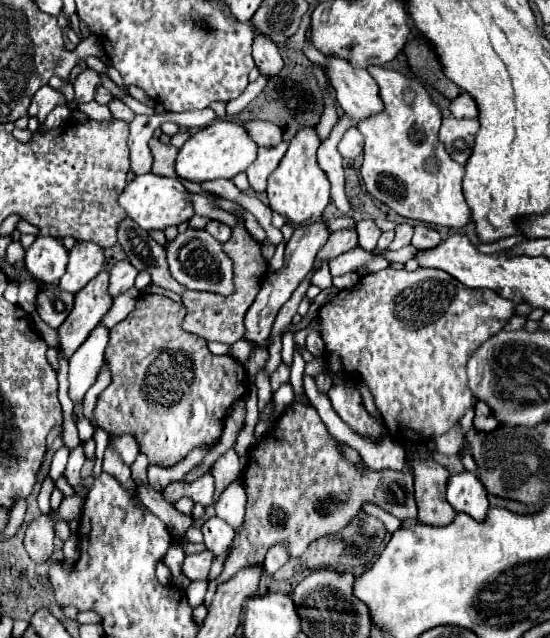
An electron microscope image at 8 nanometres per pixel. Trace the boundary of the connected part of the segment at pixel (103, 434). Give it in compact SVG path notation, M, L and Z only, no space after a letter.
M98 427L94 432L93 439L96 443L94 478L98 478L102 474L102 461L104 452L109 444L110 436L106 431Z

